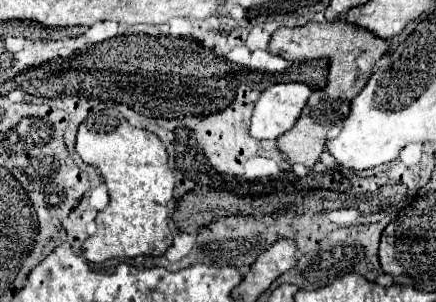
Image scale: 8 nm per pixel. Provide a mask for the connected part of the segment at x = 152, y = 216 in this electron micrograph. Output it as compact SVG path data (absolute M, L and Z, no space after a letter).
M115 109L91 113L77 131L77 153L101 171L109 189L109 205L97 215L97 233L83 243L89 263L103 263L113 257L163 255L173 243L167 203L173 197L175 177L167 165L163 141L145 129L131 127Z

